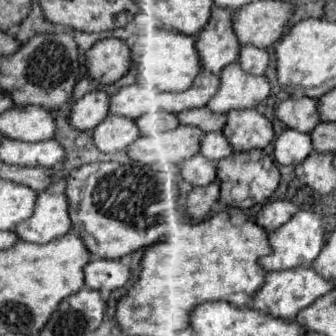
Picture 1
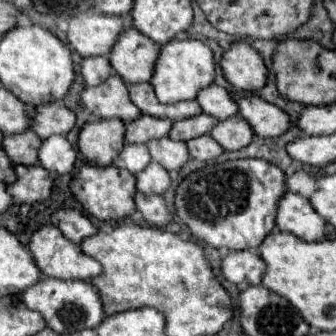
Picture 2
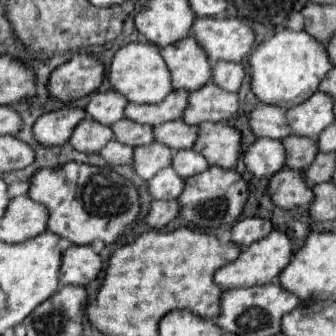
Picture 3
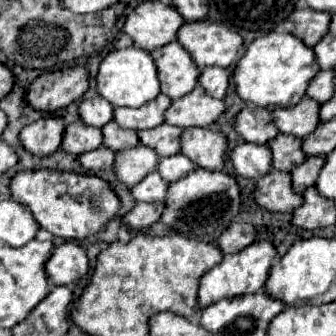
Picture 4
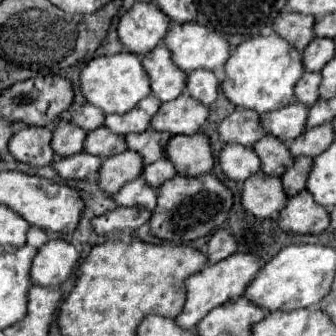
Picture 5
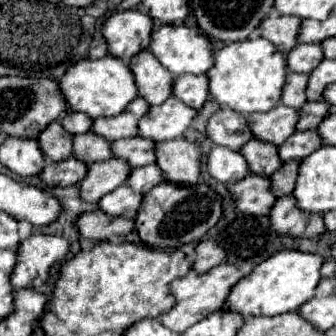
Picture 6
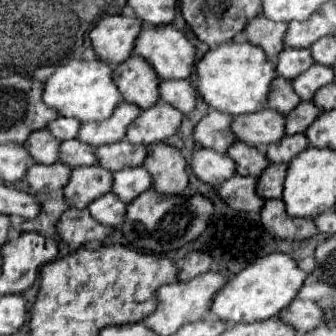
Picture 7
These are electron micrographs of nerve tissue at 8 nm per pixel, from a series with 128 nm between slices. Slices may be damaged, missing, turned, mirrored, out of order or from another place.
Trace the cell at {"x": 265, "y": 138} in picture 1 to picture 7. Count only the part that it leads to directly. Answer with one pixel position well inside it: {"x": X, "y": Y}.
{"x": 169, "y": 170}

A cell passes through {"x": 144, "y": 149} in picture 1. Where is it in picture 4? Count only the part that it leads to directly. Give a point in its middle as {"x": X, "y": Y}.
{"x": 103, "y": 158}

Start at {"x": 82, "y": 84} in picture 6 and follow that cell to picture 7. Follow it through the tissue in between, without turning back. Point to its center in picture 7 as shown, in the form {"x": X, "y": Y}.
{"x": 81, "y": 89}

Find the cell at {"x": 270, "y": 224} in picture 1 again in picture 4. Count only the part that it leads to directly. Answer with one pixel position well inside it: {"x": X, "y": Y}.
{"x": 240, "y": 235}

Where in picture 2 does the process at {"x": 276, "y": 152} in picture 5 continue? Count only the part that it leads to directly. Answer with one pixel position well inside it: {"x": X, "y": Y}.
{"x": 21, "y": 148}

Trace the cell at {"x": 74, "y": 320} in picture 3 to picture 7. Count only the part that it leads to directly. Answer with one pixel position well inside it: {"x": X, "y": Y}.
{"x": 4, "y": 315}

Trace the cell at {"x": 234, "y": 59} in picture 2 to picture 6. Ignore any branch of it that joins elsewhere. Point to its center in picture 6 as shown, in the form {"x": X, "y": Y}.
{"x": 13, "y": 107}

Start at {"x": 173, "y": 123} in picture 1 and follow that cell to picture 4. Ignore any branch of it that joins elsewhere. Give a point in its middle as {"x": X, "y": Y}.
{"x": 119, "y": 139}

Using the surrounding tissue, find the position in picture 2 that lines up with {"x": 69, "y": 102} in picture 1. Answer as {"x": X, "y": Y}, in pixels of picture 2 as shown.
{"x": 266, "y": 97}

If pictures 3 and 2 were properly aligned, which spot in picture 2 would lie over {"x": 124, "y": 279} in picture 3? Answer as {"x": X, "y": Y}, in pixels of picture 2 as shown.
{"x": 211, "y": 279}

